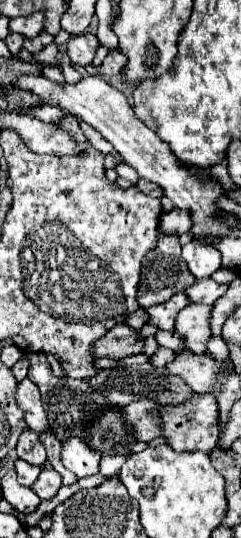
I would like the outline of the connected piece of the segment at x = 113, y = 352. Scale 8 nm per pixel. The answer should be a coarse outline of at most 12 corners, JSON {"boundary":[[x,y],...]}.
{"boundary":[[126,324],[108,330],[90,348],[94,356],[126,358],[144,340]]}

